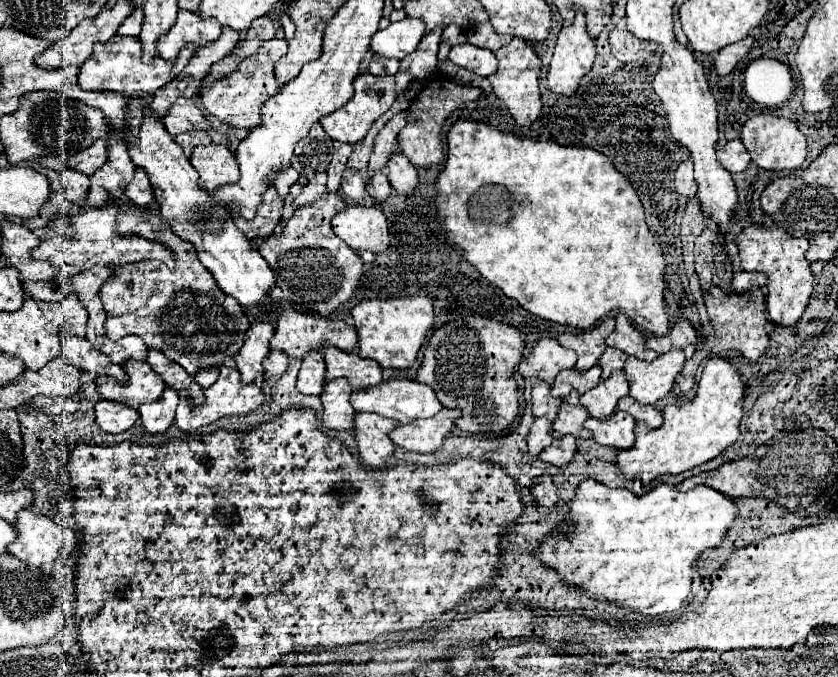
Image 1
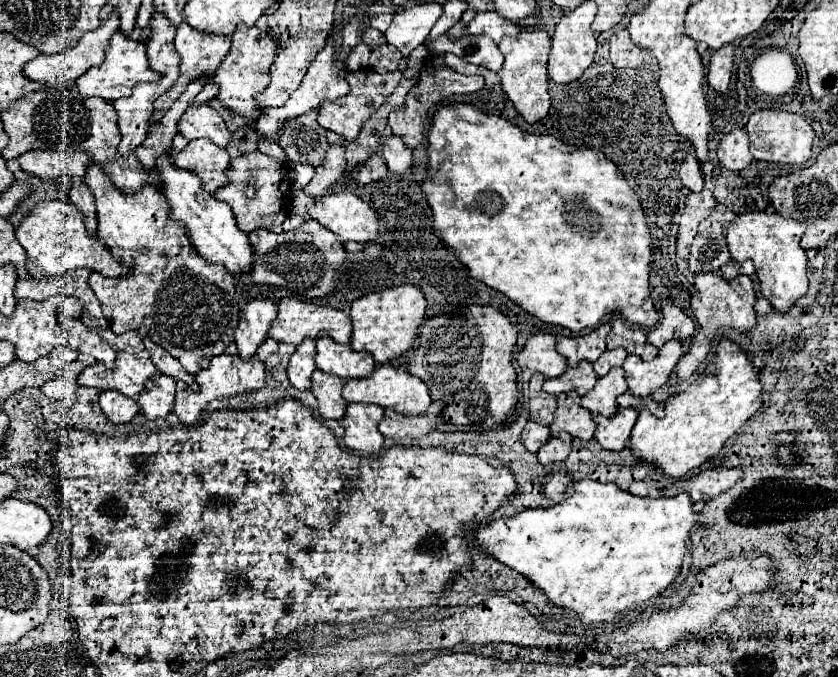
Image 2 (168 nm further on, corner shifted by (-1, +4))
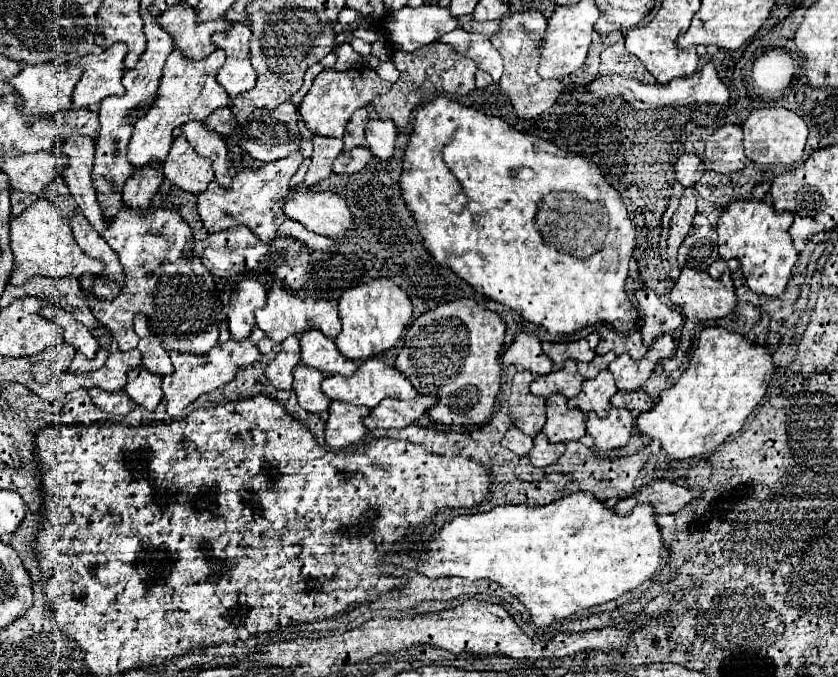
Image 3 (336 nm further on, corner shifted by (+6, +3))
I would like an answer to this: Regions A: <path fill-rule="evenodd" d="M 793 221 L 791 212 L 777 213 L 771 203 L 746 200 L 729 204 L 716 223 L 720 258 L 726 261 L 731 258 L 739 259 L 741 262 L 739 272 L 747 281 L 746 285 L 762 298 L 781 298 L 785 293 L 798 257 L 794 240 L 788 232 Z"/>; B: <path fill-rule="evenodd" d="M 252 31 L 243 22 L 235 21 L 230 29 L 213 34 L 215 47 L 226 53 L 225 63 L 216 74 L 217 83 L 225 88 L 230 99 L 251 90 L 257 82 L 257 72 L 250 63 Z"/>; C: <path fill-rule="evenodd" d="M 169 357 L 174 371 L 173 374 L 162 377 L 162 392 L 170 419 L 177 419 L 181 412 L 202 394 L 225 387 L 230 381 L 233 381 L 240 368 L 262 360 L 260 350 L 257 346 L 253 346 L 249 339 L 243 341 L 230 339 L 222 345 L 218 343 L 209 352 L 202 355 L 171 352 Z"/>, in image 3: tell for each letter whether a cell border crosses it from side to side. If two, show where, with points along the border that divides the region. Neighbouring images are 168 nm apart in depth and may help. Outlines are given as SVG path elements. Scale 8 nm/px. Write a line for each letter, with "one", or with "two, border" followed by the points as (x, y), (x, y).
A: one
B: one
C: one

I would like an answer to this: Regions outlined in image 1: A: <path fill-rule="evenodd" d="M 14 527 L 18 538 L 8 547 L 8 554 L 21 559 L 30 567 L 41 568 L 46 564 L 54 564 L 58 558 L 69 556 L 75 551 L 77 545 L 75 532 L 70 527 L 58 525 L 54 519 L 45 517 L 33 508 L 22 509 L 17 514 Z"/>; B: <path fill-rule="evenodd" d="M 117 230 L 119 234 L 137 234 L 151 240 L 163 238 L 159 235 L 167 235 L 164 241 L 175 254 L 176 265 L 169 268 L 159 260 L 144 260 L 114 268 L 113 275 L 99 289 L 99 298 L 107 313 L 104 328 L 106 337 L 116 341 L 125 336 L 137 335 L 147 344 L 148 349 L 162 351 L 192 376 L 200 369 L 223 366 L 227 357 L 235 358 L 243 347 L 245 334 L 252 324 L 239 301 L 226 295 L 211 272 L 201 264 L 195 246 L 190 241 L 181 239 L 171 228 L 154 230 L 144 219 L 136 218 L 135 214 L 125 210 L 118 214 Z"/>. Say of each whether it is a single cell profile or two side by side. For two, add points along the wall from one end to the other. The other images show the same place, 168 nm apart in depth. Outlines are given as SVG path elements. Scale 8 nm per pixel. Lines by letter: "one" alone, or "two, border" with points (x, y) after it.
A: one
B: one

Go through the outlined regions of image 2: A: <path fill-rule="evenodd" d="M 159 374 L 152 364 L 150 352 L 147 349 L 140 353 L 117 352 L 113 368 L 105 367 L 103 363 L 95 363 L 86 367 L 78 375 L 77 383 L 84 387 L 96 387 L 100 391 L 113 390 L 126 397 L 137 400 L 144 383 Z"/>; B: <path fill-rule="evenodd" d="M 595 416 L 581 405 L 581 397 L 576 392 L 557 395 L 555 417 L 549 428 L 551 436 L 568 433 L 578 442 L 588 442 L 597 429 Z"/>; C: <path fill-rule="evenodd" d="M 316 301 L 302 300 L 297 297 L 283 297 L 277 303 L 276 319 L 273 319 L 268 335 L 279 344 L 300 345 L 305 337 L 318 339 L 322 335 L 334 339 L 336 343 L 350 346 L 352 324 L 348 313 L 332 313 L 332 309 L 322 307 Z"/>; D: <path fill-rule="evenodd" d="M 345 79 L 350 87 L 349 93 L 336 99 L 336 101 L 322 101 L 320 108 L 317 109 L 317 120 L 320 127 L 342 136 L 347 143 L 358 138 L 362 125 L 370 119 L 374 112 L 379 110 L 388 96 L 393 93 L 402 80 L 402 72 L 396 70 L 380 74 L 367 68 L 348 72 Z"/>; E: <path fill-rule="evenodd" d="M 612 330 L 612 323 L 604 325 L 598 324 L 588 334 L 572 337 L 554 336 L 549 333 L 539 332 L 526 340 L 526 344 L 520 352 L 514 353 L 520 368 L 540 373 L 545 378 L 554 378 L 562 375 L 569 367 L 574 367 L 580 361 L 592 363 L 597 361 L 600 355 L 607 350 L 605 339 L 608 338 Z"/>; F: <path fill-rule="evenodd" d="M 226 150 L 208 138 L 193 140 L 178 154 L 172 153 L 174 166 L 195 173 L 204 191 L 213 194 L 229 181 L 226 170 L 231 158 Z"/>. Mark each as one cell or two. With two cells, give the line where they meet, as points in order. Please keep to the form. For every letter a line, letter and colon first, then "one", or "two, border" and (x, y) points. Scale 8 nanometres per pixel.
A: one
B: one
C: one
D: one
E: two, border (556, 336), (555, 349), (569, 366)
F: one

